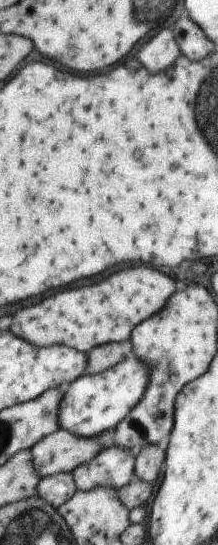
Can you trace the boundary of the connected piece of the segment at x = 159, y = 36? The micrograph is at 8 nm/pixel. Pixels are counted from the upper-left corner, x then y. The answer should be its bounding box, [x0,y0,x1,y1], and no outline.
[138,29,181,73]

